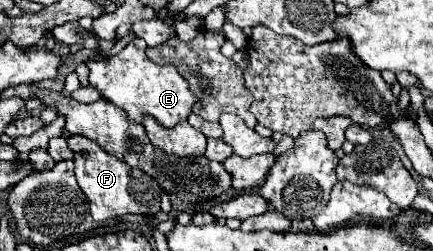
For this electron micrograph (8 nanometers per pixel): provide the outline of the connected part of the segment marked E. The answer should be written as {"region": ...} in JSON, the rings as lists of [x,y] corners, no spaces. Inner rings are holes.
{"region":[[[135,38],[119,54],[103,60],[87,60],[89,84],[95,86],[103,98],[127,110],[129,120],[141,122],[143,114],[151,114],[163,126],[171,128],[177,122],[187,120],[195,104],[195,94],[191,94],[187,80],[175,70],[175,66],[159,66],[145,54],[145,42]]]}

